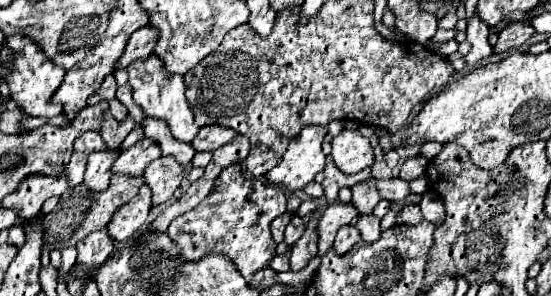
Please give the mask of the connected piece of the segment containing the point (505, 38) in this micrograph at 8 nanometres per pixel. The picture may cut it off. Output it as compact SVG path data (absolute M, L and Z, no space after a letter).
M513 23L507 29L503 29L503 33L499 33L499 41L493 47L493 51L503 55L505 51L521 47L531 35L535 35L535 29L529 23Z

